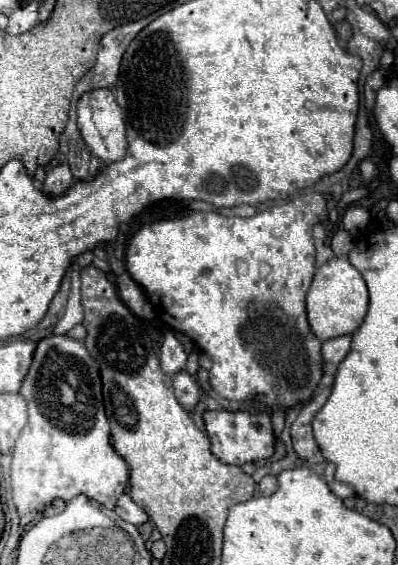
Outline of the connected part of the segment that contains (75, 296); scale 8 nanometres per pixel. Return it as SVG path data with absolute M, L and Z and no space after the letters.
M75 261L71 265L71 295L69 295L69 303L67 303L67 311L65 315L59 319L59 323L53 329L53 335L65 335L71 327L75 327L77 323L83 321L83 307L79 301L79 263Z

